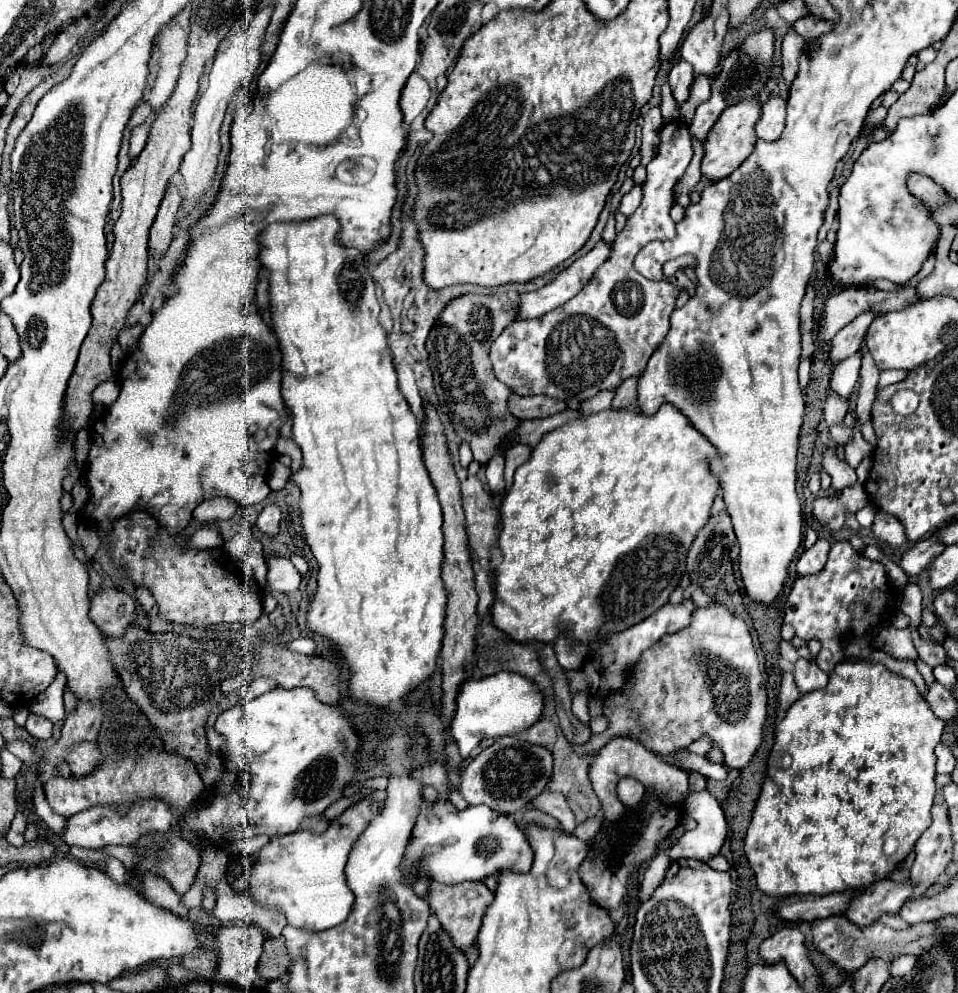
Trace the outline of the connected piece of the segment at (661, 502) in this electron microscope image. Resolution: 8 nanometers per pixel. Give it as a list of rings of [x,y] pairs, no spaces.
[[[663,404],[651,416],[627,408],[621,410],[609,408],[597,414],[569,420],[565,426],[543,434],[541,442],[533,448],[531,460],[517,468],[513,486],[507,490],[501,502],[499,548],[503,554],[503,562],[499,564],[495,578],[495,602],[491,606],[493,626],[507,632],[517,642],[527,642],[527,640],[553,642],[561,632],[565,632],[567,638],[589,644],[607,632],[621,632],[633,624],[639,624],[643,618],[651,616],[657,608],[661,608],[669,600],[669,594],[679,584],[681,576],[685,574],[683,566],[687,560],[687,550],[691,548],[697,530],[701,530],[707,524],[707,518],[711,516],[713,500],[721,490],[719,478],[711,472],[711,462],[715,460],[715,456],[717,456],[715,446],[707,442],[707,438],[699,434],[689,424],[685,414],[681,414],[673,404]]]

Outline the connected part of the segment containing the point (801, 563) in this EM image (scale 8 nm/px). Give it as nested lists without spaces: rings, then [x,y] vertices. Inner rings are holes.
[[[817,538],[817,542],[799,556],[799,560],[797,560],[797,574],[799,576],[807,576],[807,574],[815,574],[815,572],[823,570],[825,562],[827,562],[829,548],[831,548],[829,540]]]

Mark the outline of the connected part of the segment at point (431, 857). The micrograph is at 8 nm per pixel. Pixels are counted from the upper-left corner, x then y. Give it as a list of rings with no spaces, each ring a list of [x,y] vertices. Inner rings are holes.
[[[437,798],[433,804],[427,800],[421,802],[417,824],[407,842],[401,866],[405,870],[405,884],[413,888],[421,876],[429,884],[459,884],[483,880],[499,870],[527,872],[531,860],[531,848],[511,816],[501,816],[489,806],[467,806],[465,810],[457,810],[451,802]]]

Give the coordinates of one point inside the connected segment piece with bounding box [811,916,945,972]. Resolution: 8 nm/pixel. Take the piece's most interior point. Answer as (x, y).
(845, 944)

